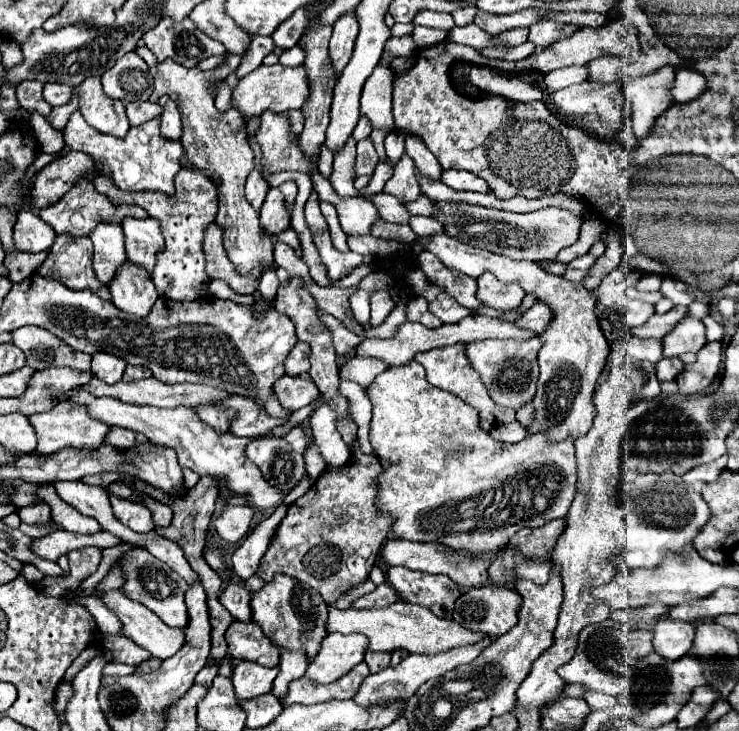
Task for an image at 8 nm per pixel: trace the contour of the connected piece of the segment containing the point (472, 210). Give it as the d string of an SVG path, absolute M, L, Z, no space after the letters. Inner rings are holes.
M441 201L435 203L433 217L445 227L445 233L449 237L455 237L471 247L477 245L491 253L499 253L511 259L527 259L527 261L543 261L543 259L553 261L561 249L577 241L581 227L581 219L571 217L571 213L555 207L547 207L533 213L507 213L469 203Z

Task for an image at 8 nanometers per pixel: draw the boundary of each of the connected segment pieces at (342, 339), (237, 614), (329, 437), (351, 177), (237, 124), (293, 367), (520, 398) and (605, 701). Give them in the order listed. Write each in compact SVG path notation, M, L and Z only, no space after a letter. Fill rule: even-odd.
M317 311L319 319L331 329L333 337L333 346L338 356L348 356L359 343L361 337L355 335L353 331L349 331L341 321L337 321L333 315L327 315L323 311Z
M227 581L219 601L229 609L229 613L237 619L237 621L251 621L251 593L247 589L243 589L241 583L235 581Z
M321 405L313 411L309 421L311 421L315 445L321 457L325 459L327 467L337 469L345 465L350 459L350 448L344 444L335 427L335 413L327 405Z
M351 137L347 145L335 153L335 163L333 163L333 175L329 177L333 189L342 197L354 197L359 195L359 191L353 187L355 181L355 145L357 141Z
M139 45L135 53L145 59L145 63L149 65L149 73L155 79L155 91L149 97L149 101L157 103L163 95L169 95L173 101L177 101L183 119L181 145L189 161L197 169L205 171L217 187L219 213L215 221L225 229L223 241L227 257L239 273L251 273L251 269L259 265L273 265L273 243L267 235L263 235L259 225L259 213L249 205L243 189L247 175L255 169L255 155L245 137L245 119L241 113L237 113L237 109L233 109L233 113L215 111L213 103L215 83L233 73L239 67L241 57L227 53L225 61L219 67L203 73L201 69L185 69L183 65L175 65L175 61L157 63L155 55L151 55L151 51L145 45Z
M297 341L291 353L285 359L285 373L287 375L299 375L309 369L309 347L303 341Z
M533 337L529 341L485 339L485 341L469 343L465 349L465 355L471 361L473 369L479 373L481 381L487 385L487 391L497 405L521 409L535 395L535 385L537 385L537 377L539 377L539 367L537 367L539 349L541 349L539 337Z
M587 691L585 701L591 705L593 711L595 709L607 709L607 707L617 705L617 699L615 697L609 697L609 695L603 695L603 693L597 693L597 691Z

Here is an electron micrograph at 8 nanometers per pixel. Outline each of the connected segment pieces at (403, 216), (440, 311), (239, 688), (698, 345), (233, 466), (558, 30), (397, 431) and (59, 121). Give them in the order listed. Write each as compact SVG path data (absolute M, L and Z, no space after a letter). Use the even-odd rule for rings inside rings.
M380 192L373 195L370 200L377 207L379 215L391 223L407 223L409 221L409 213L405 209L405 205L401 205L393 195Z
M441 293L435 301L431 301L429 311L435 313L443 323L455 323L455 321L461 321L463 317L471 315L471 309L461 307L457 301L451 301L451 297L447 297L447 293Z
M239 661L233 669L231 681L235 685L235 697L239 701L247 701L271 691L273 679L277 677L279 667L267 669L253 661Z
M685 317L665 339L663 339L663 355L677 357L685 351L701 351L707 345L705 325L699 319Z
M83 389L75 393L71 399L73 405L85 405L89 409L89 417L103 421L105 425L117 425L133 429L135 433L143 433L151 443L165 445L175 449L181 467L189 467L199 475L213 475L219 477L235 495L247 497L247 501L257 505L261 511L277 507L283 501L283 495L277 489L271 489L267 481L261 477L257 465L253 465L245 457L245 447L251 437L235 437L231 433L215 433L207 423L201 423L197 413L189 407L175 407L175 409L159 409L149 405L129 405L115 397L95 397Z
M539 21L537 25L531 27L529 39L537 47L547 47L553 41L559 41L563 37L571 37L573 31L577 31L575 25L561 25L561 23L555 23L555 21Z
M417 361L403 367L389 367L379 373L367 387L373 403L373 421L369 439L373 453L389 463L379 475L377 509L393 521L391 531L407 541L439 541L453 549L467 549L471 553L497 551L523 527L541 527L551 519L565 517L575 497L577 463L573 441L547 441L547 435L525 437L511 445L493 441L489 433L479 427L479 415L459 397L441 391L427 383L425 369Z
M73 93L73 99L71 99L67 105L63 105L63 107L53 107L51 113L47 115L47 121L51 123L53 129L63 131L65 125L67 125L67 121L69 121L69 115L71 115L73 111L77 111L77 97L75 97L75 93Z

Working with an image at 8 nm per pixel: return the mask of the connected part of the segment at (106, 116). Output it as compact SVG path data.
M87 77L75 91L79 97L79 111L91 127L101 133L125 137L129 131L125 103L109 99L101 89L99 77Z

